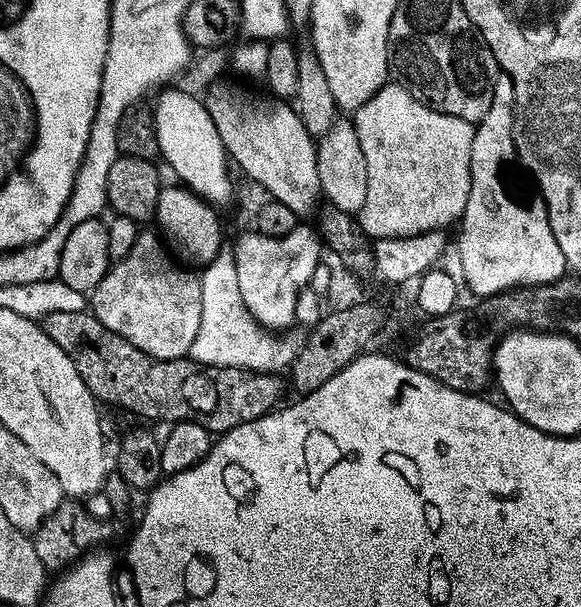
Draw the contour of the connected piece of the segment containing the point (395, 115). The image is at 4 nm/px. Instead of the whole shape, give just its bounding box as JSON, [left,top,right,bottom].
[354,82,474,240]

